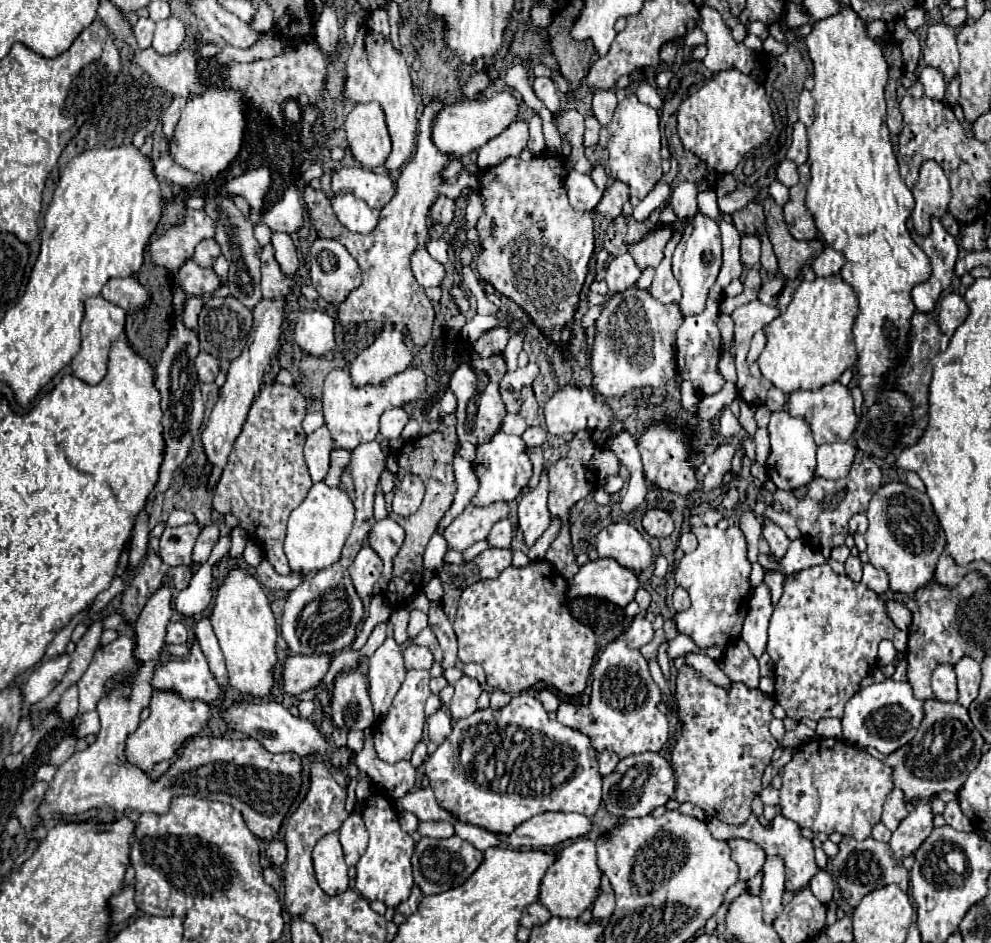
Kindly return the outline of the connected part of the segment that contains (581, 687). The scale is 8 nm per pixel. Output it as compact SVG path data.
M531 562L527 568L513 568L501 572L495 580L479 580L463 590L457 608L457 626L467 630L467 662L477 662L487 674L487 684L507 694L517 694L537 682L547 682L565 696L579 696L585 690L597 654L596 636L591 628L577 622L567 608L565 578L559 576L551 564Z

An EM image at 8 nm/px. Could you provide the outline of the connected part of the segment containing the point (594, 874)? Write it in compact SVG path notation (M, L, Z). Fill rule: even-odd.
M575 840L573 844L557 850L555 862L549 866L547 874L541 880L539 902L557 918L579 918L593 902L595 890L599 888L601 870L597 866L595 842L593 840Z

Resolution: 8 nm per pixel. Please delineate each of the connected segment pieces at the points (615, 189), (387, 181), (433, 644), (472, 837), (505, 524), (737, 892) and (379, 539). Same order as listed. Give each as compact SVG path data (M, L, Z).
M613 180L609 184L609 188L605 190L605 194L603 194L603 198L601 198L601 202L597 204L595 210L603 218L613 220L613 218L617 218L621 214L621 208L623 208L623 204L627 200L629 200L629 188L627 188L627 184L619 182L619 180Z
M339 168L333 174L331 190L335 196L353 194L365 200L373 210L381 210L397 190L397 182L385 172L365 168Z
M425 628L417 638L413 638L413 644L417 646L427 646L431 650L431 654L435 656L435 662L441 662L443 660L443 654L441 654L441 648L435 640L435 634L431 632L431 628Z
M455 822L455 834L467 842L471 842L477 850L485 852L491 846L501 846L501 840L497 834L487 832L485 828L473 826L473 824L463 824L463 822Z
M509 518L499 520L499 522L495 524L495 528L489 532L487 542L489 542L491 546L495 546L495 548L505 548L505 550L511 550L513 532L515 532L515 528L513 528L513 524L511 524L511 520L509 520Z
M739 880L739 882L735 882L729 890L727 890L727 894L725 894L725 904L729 904L731 900L735 900L737 896L741 896L743 892L747 892L749 890L749 886L747 886L747 882L745 880Z
M389 516L385 520L381 520L381 522L377 522L373 526L373 530L369 532L369 546L383 560L383 576L375 586L375 594L379 594L379 592L383 592L387 588L387 582L391 580L393 558L397 556L399 548L403 546L403 540L405 540L405 530Z

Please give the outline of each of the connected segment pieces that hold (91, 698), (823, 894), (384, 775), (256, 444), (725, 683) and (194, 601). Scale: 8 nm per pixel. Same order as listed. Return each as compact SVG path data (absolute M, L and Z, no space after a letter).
M119 636L109 646L97 648L99 652L95 652L89 668L77 682L79 708L78 714L73 719L75 730L80 724L80 715L97 708L99 700L103 698L103 688L107 686L107 680L111 680L111 676L139 668L139 660L135 658L135 648L137 648L137 642L131 636Z
M825 870L817 872L813 876L813 880L809 882L809 886L811 886L811 892L815 894L817 900L821 900L823 904L829 904L831 902L833 890L835 890L835 882L833 882L833 878L831 878L829 872L825 872Z
M365 730L365 746L355 756L355 764L361 772L365 772L375 782L379 792L391 800L403 798L415 786L417 770L411 766L411 762L401 760L395 766L375 756L373 744L371 744L371 730Z
M279 382L263 386L249 410L239 438L233 444L233 452L217 484L217 494L213 496L213 508L217 512L235 514L249 536L261 540L265 558L279 574L291 572L283 554L289 514L301 504L303 496L307 496L313 486L303 458L307 434L303 432L301 420L307 414L305 406L305 396L301 396L293 386L283 386Z
M687 654L685 656L687 664L691 664L697 672L701 672L707 680L711 680L715 686L721 686L725 690L731 688L731 680L727 680L727 676L723 676L723 672L719 670L719 666L715 664L715 660L703 656L703 654Z
M203 564L191 578L191 584L173 600L175 610L183 616L201 614L211 602L211 564Z

